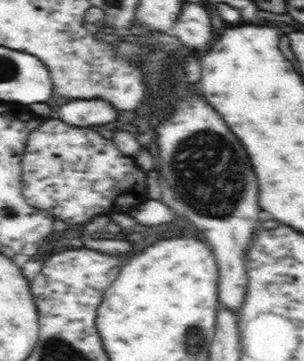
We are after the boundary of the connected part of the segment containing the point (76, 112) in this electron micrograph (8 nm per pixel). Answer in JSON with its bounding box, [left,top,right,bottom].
[53,99,118,127]

